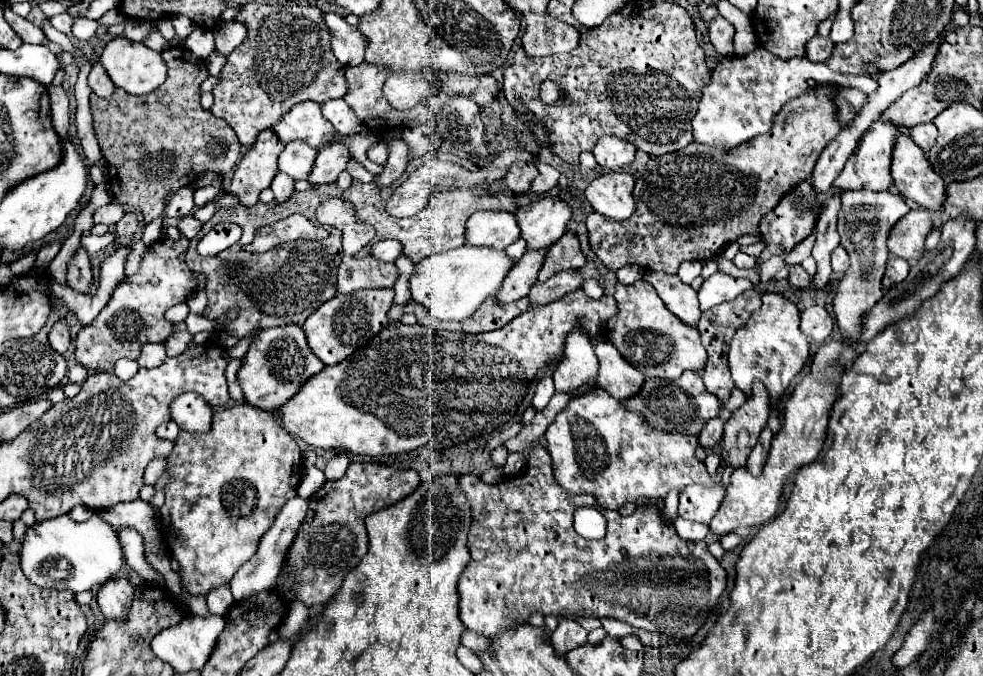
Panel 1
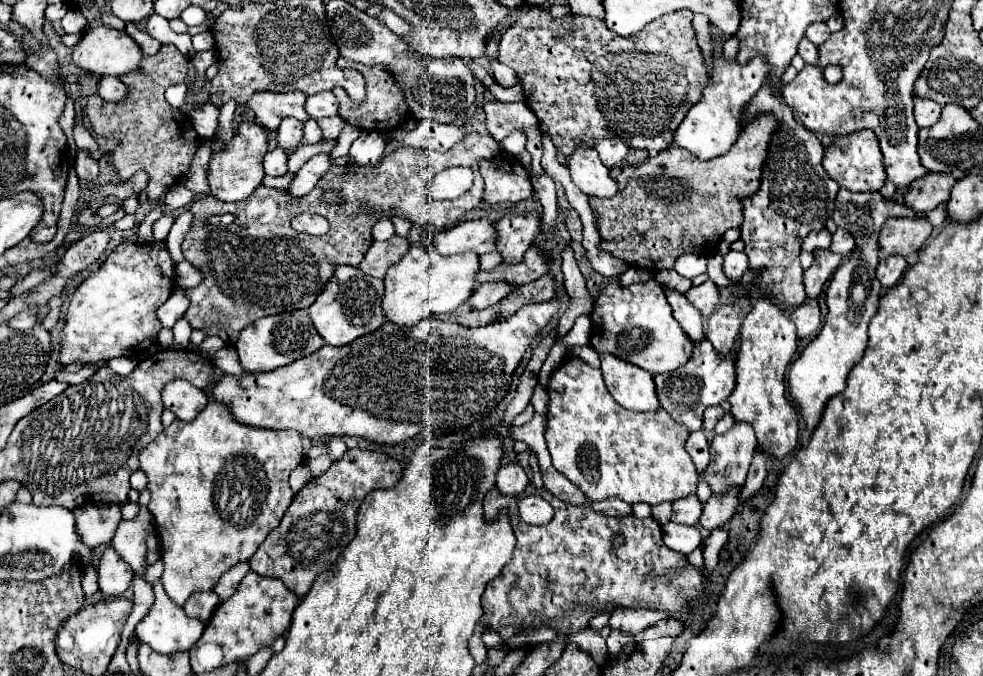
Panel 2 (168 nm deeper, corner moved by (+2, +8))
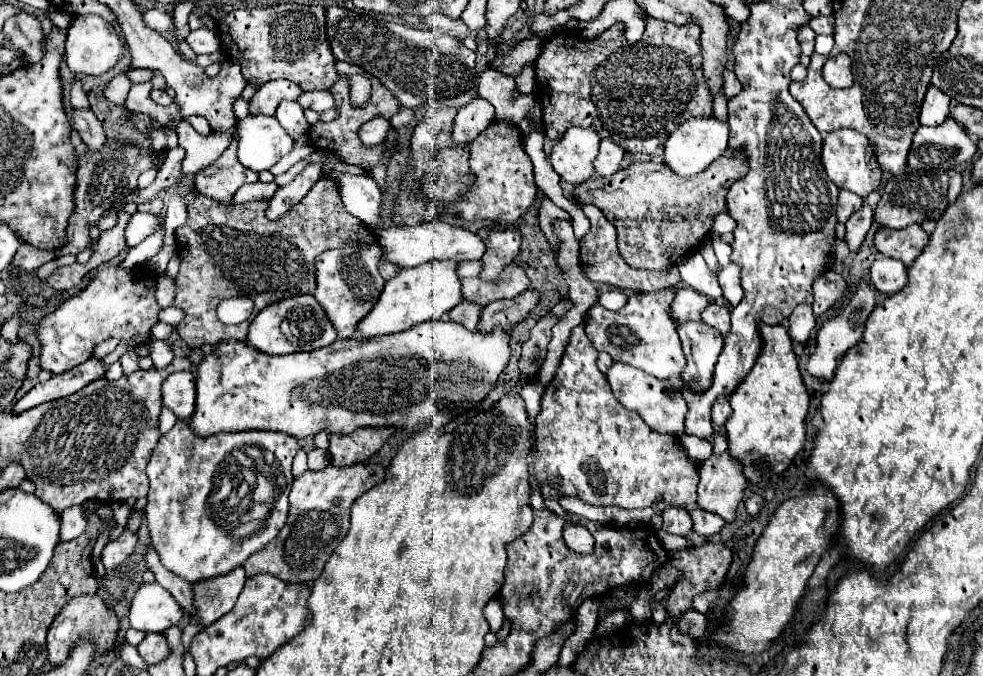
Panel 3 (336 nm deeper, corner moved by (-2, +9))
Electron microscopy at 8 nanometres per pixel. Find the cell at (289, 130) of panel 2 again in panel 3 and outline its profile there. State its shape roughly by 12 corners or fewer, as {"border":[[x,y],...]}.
{"border":[[282,100],[276,120],[294,138],[308,134],[310,124],[298,102]]}

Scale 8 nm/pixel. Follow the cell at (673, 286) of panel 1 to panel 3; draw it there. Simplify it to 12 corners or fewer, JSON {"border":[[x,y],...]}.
{"border":[[704,322],[678,334],[688,360],[682,384],[702,394],[712,384],[724,336]]}

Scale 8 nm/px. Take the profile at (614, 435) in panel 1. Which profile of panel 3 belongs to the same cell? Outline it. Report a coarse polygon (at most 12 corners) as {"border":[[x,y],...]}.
{"border":[[582,324],[536,416],[550,500],[696,502],[680,440],[612,396]]}

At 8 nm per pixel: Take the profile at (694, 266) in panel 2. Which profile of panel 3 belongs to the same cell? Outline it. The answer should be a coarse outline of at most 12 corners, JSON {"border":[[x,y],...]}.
{"border":[[700,252],[678,266],[682,282],[716,300],[720,284]]}

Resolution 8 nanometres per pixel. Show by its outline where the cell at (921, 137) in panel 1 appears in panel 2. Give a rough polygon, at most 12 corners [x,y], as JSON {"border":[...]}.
{"border":[[930,99],[914,101],[914,119],[920,129],[938,121],[942,105]]}

